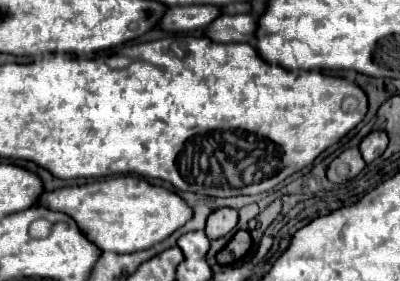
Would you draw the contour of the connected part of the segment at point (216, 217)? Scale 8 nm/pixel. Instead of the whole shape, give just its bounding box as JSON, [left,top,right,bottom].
[204,208,238,240]

